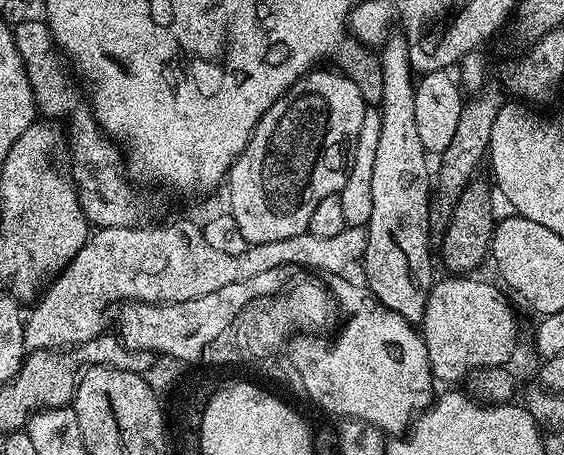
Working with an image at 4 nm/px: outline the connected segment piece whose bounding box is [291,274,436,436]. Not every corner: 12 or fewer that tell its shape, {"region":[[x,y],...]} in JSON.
{"region":[[332,279],[348,326],[298,340],[317,407],[396,436],[435,401],[417,327]]}

